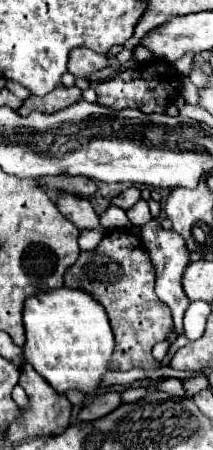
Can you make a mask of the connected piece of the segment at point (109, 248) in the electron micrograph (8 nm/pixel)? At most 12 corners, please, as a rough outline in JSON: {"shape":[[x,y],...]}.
{"shape":[[130,228],[80,252],[64,286],[104,306],[112,370],[154,370],[172,314]]}

